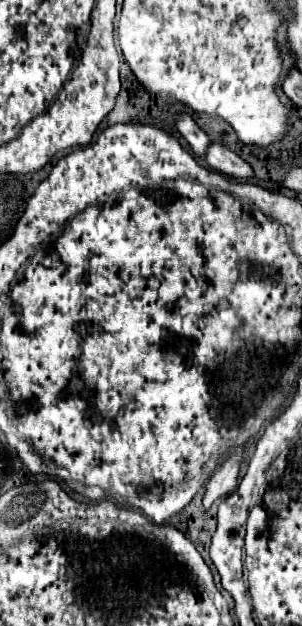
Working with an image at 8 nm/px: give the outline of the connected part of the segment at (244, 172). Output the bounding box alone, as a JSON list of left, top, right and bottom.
[206,142,252,180]

